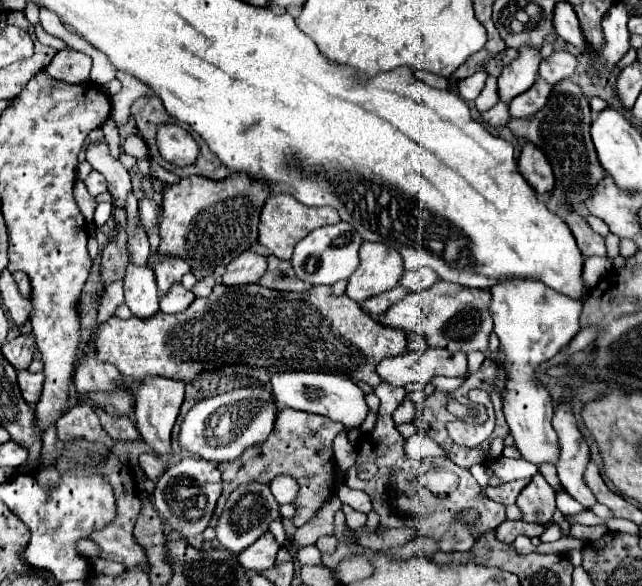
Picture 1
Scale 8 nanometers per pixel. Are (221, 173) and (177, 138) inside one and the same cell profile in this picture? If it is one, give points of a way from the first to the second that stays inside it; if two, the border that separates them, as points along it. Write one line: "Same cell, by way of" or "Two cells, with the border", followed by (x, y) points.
Two cells, with the border (178, 167), (192, 165), (192, 163), (195, 163), (198, 160), (199, 145), (197, 140), (195, 140), (194, 137), (190, 135), (190, 133)

